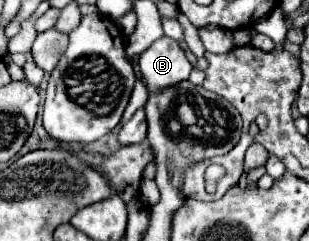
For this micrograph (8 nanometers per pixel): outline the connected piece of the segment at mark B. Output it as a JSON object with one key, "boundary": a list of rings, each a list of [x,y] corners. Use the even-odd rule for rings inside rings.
{"boundary":[[[172,38],[156,40],[146,52],[140,54],[140,72],[152,92],[176,86],[188,80],[192,64],[186,60],[180,44]]]}

